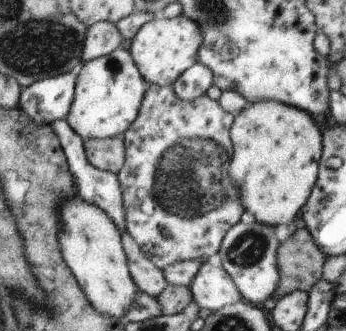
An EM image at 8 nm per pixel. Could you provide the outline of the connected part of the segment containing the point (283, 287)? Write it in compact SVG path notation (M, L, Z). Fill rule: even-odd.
M307 228L296 229L277 248L277 264L280 269L277 297L275 294L269 296L262 307L271 311L283 295L293 291L309 292L312 284L321 280L327 258Z

